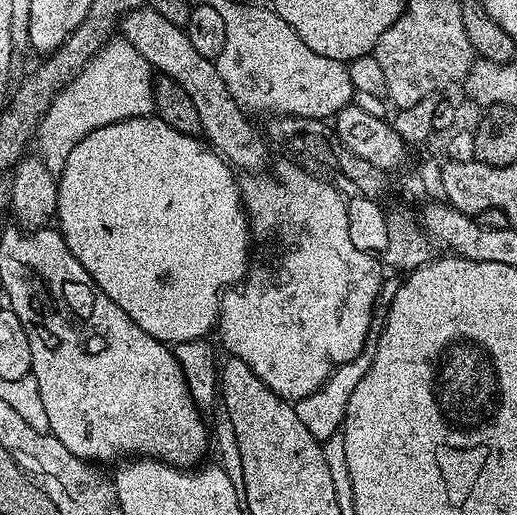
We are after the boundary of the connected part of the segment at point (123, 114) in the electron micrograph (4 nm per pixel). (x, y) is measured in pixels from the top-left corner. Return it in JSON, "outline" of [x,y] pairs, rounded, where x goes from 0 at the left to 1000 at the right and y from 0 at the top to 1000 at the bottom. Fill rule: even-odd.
{"outline":[[[221,72],[203,83],[174,115],[170,128],[104,190],[93,219],[85,219],[85,227],[77,235],[70,260],[72,299],[89,315],[93,328],[108,344],[118,340],[124,313],[132,313],[132,297],[139,297],[143,283],[155,274],[162,274],[162,266],[170,266],[170,258],[178,258],[201,243],[217,243],[242,231],[269,231],[280,223],[298,223],[300,151],[302,146],[290,122],[279,118],[279,111],[271,111],[267,97],[246,76]]]}

